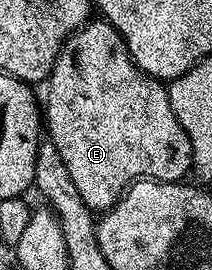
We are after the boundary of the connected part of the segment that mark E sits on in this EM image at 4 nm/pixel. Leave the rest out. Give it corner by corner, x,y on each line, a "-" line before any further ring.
97,18
97,21
95,20
86,23
85,27
77,29
66,40
60,54
57,55
53,73
49,75
47,81
49,93
46,94
45,100
43,96
43,120
47,125
48,139
55,146
55,150
59,150
59,158
63,158
63,166
67,166
67,174
71,174
71,182
75,182
75,190
81,192
82,200
90,209
108,210
121,199
125,189
134,180
144,177
146,174
173,174
169,172
185,171
188,173
193,166
193,151
179,118
175,118
175,110
171,110
168,87
162,81
153,79
145,72
140,72
135,66
135,62
129,57
129,51
125,43
121,41
121,35
111,25
106,24
104,19

